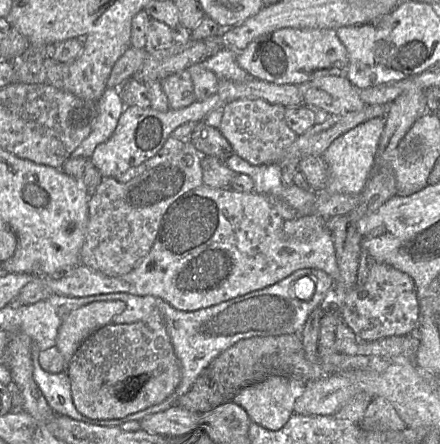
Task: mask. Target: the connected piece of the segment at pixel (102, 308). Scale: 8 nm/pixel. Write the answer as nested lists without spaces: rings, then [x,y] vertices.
[[[120,300],[94,301],[70,312],[62,321],[56,347],[67,364],[81,343],[99,328],[112,323],[112,318],[125,309]]]

